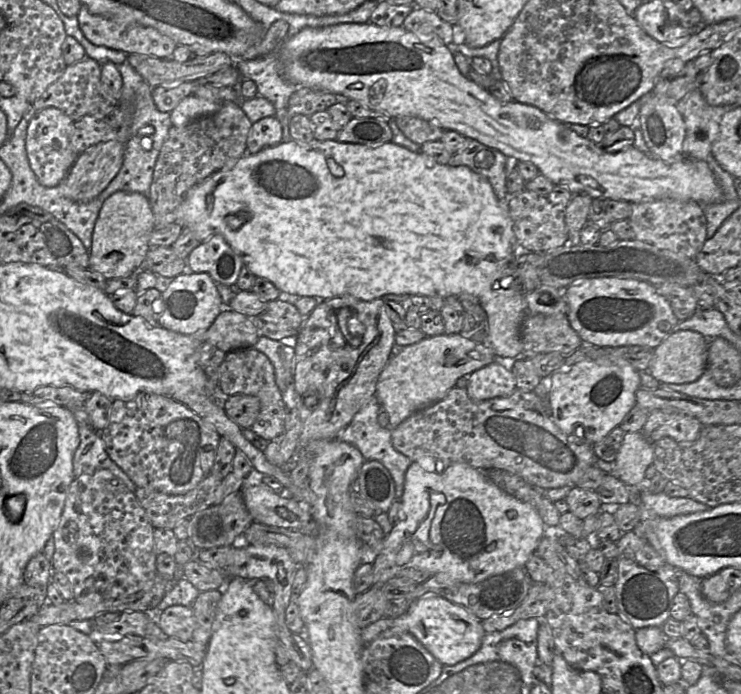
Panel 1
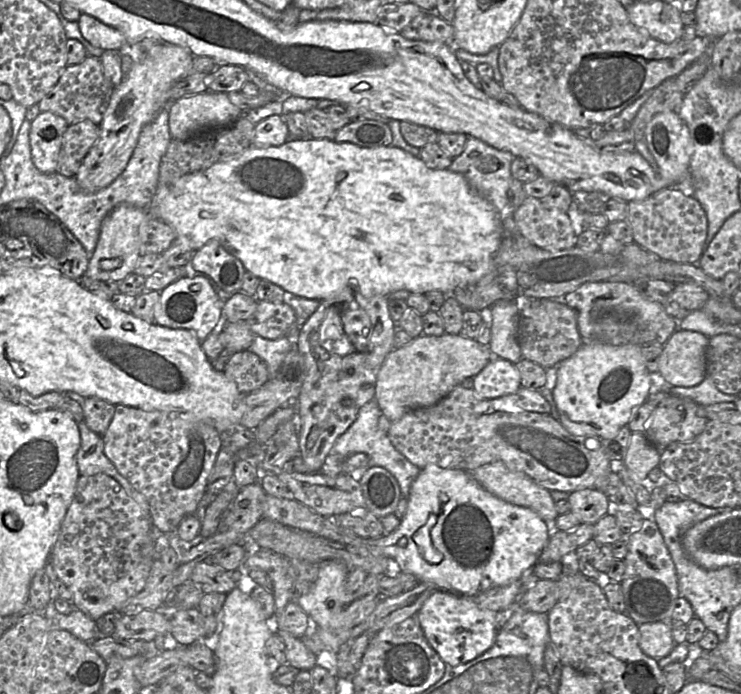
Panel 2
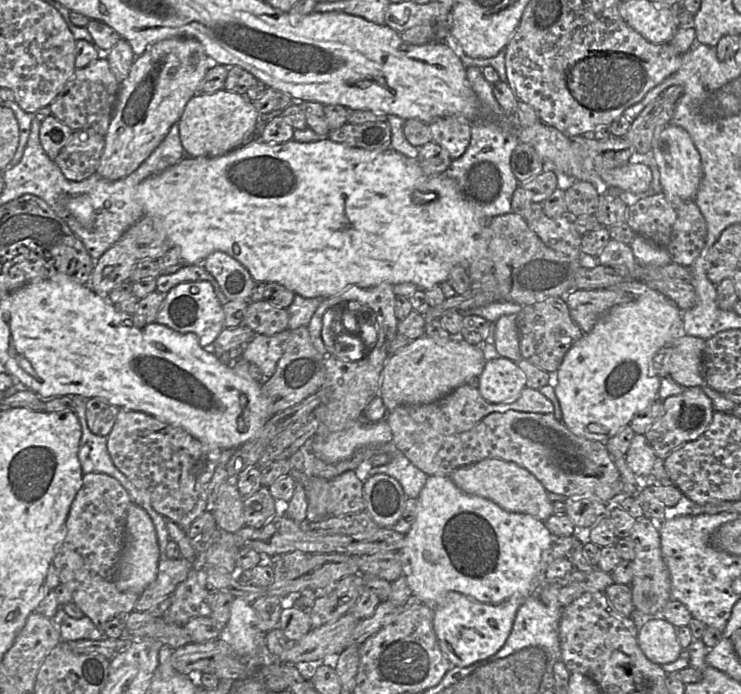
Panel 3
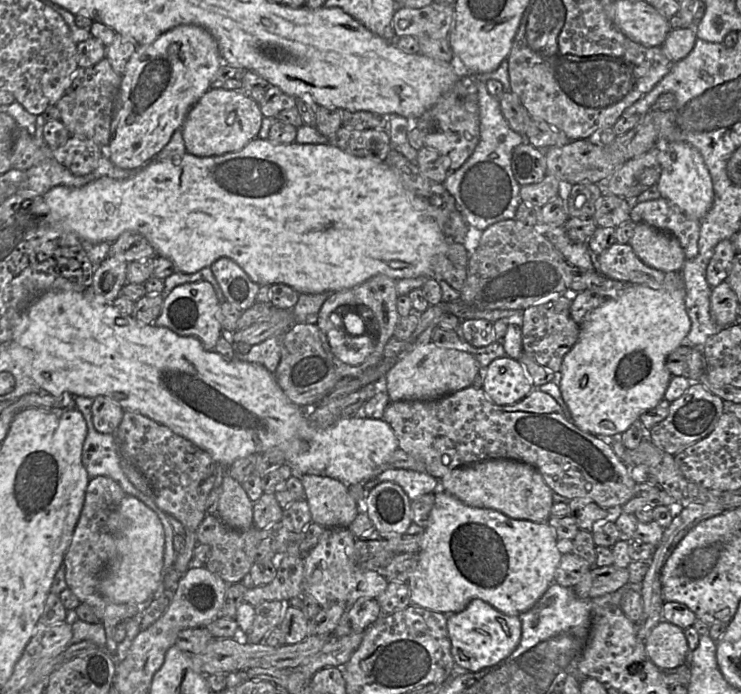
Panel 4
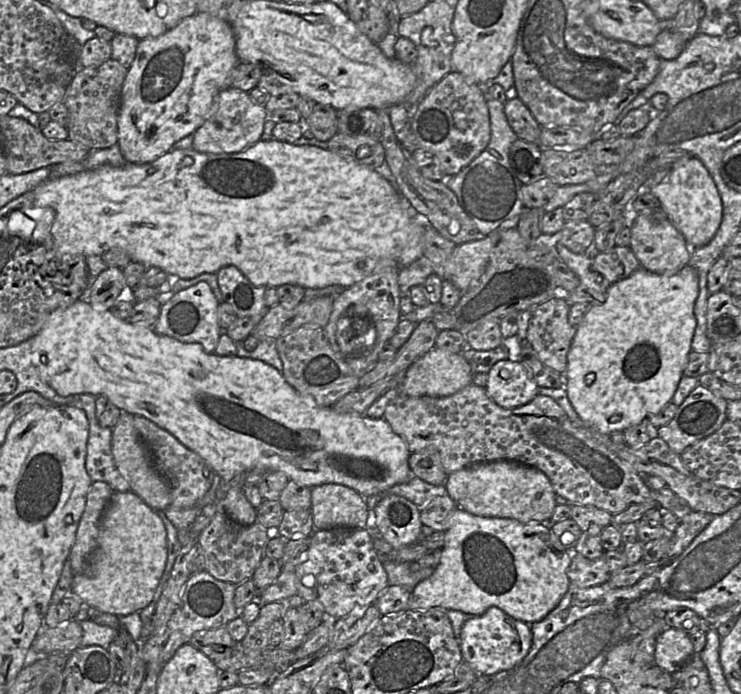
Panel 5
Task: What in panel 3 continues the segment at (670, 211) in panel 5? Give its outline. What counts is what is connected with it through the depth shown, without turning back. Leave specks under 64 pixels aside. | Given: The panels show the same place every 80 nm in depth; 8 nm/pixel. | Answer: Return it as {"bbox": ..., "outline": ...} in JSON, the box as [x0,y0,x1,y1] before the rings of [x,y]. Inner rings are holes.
{"bbox":[652,123,702,200],"outline":[[[669,123],[654,138],[652,154],[658,164],[662,190],[683,200],[694,200],[702,178],[701,157],[689,133]]]}

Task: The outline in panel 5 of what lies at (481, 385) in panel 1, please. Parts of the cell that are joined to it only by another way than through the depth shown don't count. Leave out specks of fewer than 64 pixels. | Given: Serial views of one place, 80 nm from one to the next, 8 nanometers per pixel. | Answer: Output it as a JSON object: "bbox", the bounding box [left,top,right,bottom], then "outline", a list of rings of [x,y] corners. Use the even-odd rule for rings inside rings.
{"bbox":[485,359,539,409],"outline":[[[505,359],[496,362],[489,370],[485,390],[500,407],[514,409],[539,394],[538,387],[523,363]]]}

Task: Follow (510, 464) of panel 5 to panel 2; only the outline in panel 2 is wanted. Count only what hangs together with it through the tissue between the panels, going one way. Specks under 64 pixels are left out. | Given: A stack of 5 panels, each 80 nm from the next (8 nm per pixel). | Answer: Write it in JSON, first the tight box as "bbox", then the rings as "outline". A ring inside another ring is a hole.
{"bbox":[467,462,558,524],"outline":[[[501,462],[484,464],[467,472],[490,493],[508,503],[533,510],[547,524],[553,523],[558,516],[548,490],[525,474],[509,470]]]}

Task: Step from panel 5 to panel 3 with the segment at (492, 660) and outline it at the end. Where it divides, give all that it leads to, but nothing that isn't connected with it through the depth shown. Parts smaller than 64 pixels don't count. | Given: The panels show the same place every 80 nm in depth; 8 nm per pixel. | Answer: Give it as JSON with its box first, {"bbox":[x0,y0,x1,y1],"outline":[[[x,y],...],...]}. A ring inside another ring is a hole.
{"bbox":[433,592,525,667],"outline":[[[458,592],[444,595],[433,608],[433,628],[440,650],[451,666],[468,667],[496,654],[504,646],[517,610],[525,601],[522,594],[515,594],[500,605],[482,603]]]}

